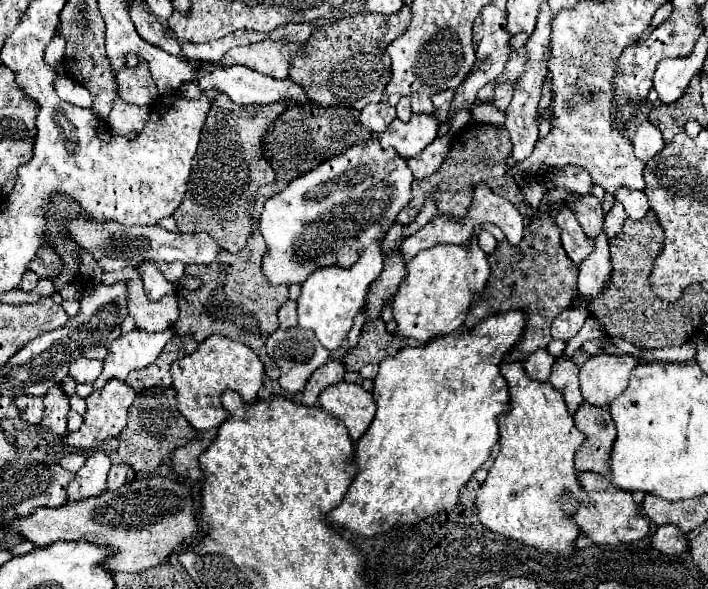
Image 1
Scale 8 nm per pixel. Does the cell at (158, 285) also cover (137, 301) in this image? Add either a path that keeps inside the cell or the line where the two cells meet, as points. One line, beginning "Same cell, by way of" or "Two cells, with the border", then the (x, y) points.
Two cells, with the border (138, 268), (140, 270), (140, 277), (143, 280), (146, 296), (149, 299), (158, 301), (168, 294), (175, 293)

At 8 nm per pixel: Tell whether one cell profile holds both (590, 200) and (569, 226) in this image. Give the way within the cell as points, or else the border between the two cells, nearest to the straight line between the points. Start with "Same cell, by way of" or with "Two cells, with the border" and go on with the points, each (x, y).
Two cells, with the border (562, 207), (569, 208), (574, 212), (574, 216), (582, 225), (584, 232), (594, 240)

